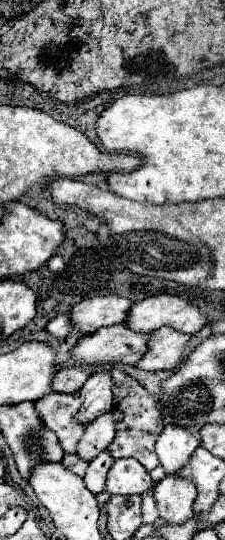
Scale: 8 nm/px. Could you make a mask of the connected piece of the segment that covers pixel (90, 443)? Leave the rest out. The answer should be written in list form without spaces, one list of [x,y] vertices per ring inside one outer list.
[[[107,412],[99,416],[95,422],[87,424],[85,436],[81,436],[77,444],[77,456],[91,462],[93,458],[97,458],[99,452],[103,452],[111,444],[113,438],[115,438],[115,422],[113,414]]]

